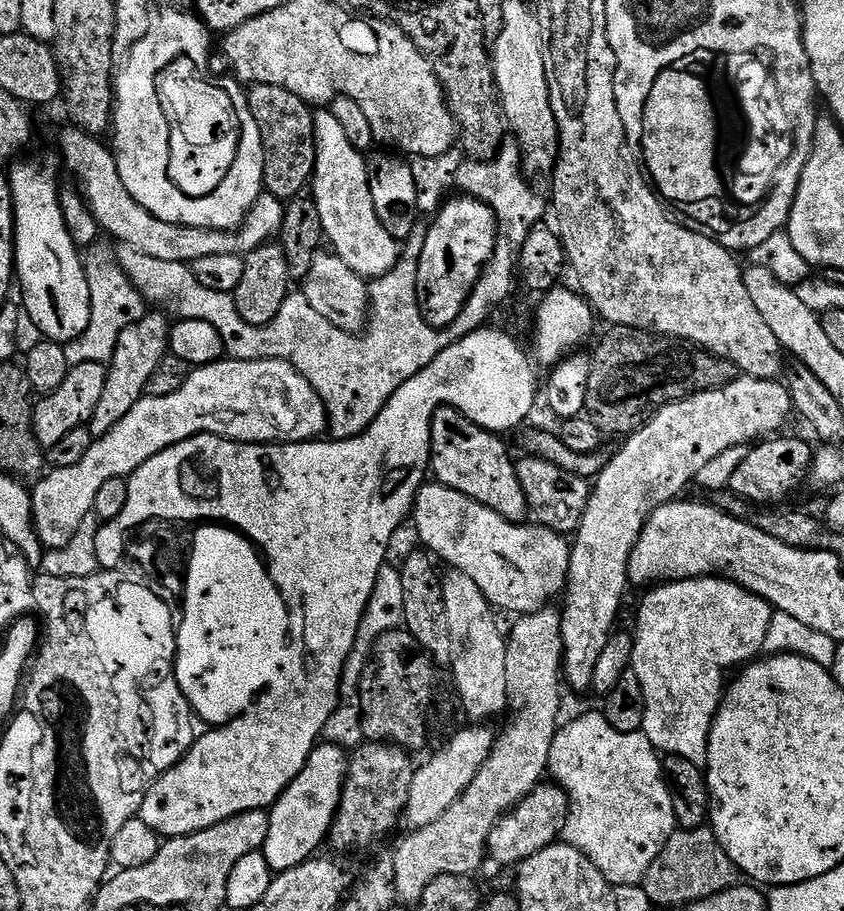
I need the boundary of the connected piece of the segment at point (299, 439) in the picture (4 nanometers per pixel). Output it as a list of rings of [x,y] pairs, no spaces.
[[[225,358],[216,360],[213,364],[193,367],[186,378],[186,386],[182,386],[182,390],[174,390],[174,394],[165,396],[145,395],[144,399],[139,400],[134,406],[134,410],[130,410],[130,414],[126,414],[126,418],[122,418],[122,422],[114,426],[114,430],[93,439],[90,454],[86,454],[86,458],[82,458],[78,466],[66,466],[49,471],[35,485],[37,488],[31,489],[35,533],[40,534],[40,540],[45,544],[43,546],[45,549],[66,546],[78,534],[84,519],[93,515],[98,490],[102,490],[105,482],[110,482],[110,478],[131,476],[143,464],[150,462],[150,458],[162,454],[162,450],[188,440],[192,436],[205,434],[225,436],[228,440],[238,440],[242,444],[303,444],[323,437],[329,428],[328,406],[324,403],[324,399],[303,373],[288,360]]]

